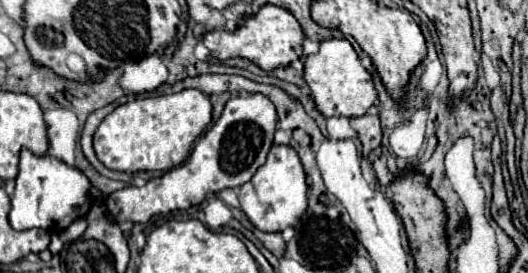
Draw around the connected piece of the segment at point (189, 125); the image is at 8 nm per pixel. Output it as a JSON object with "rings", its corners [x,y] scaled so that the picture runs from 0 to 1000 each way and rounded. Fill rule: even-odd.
{"rings":[[[343,330],[335,344],[294,359],[256,359],[199,425],[176,498],[176,542],[184,579],[210,623],[324,623],[358,571],[369,505],[396,447],[400,374],[396,352],[377,330]]]}

